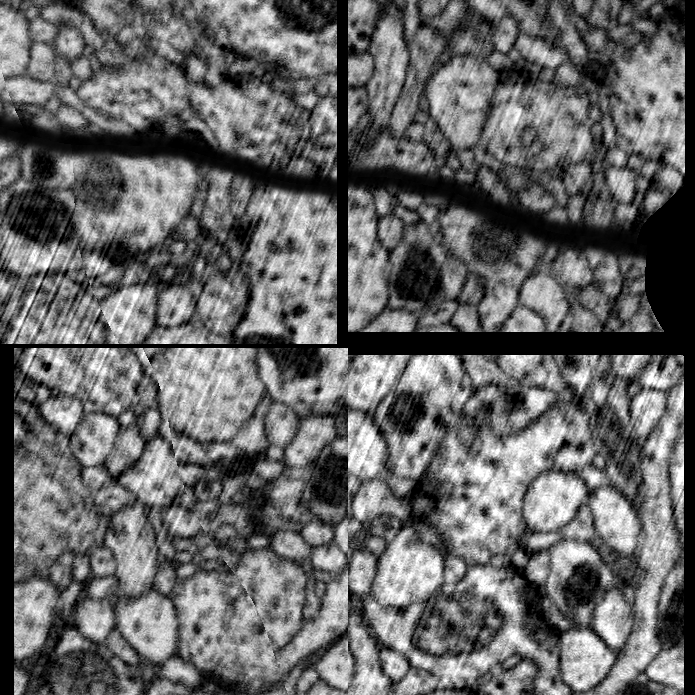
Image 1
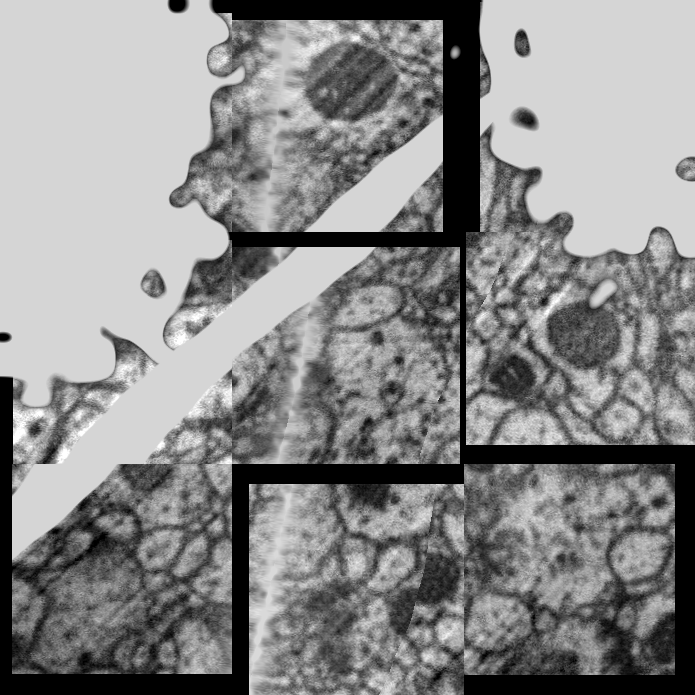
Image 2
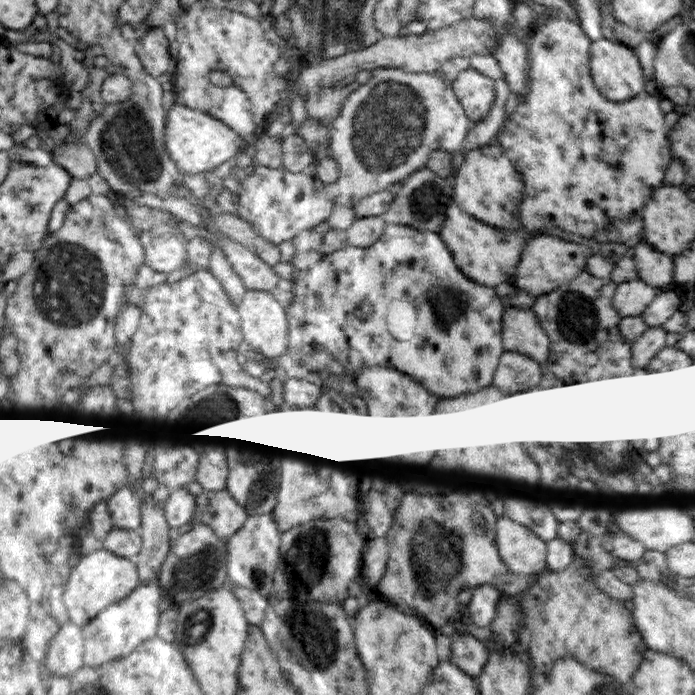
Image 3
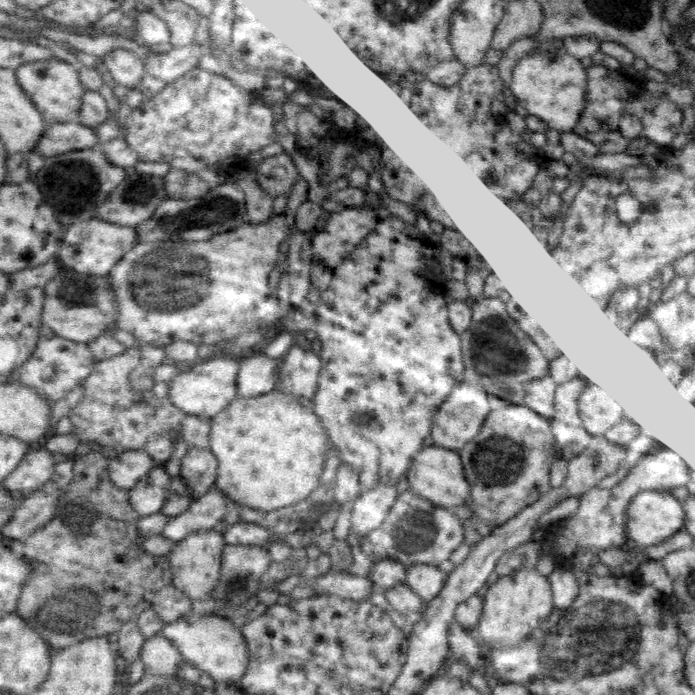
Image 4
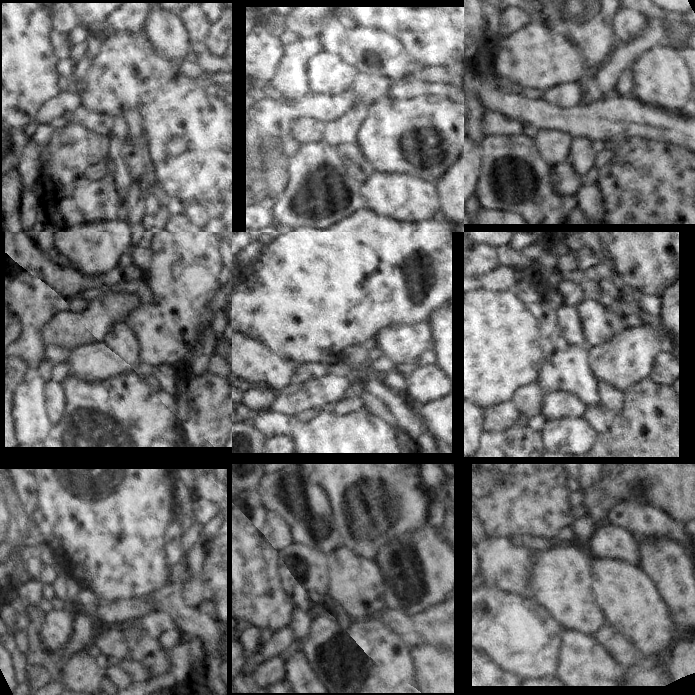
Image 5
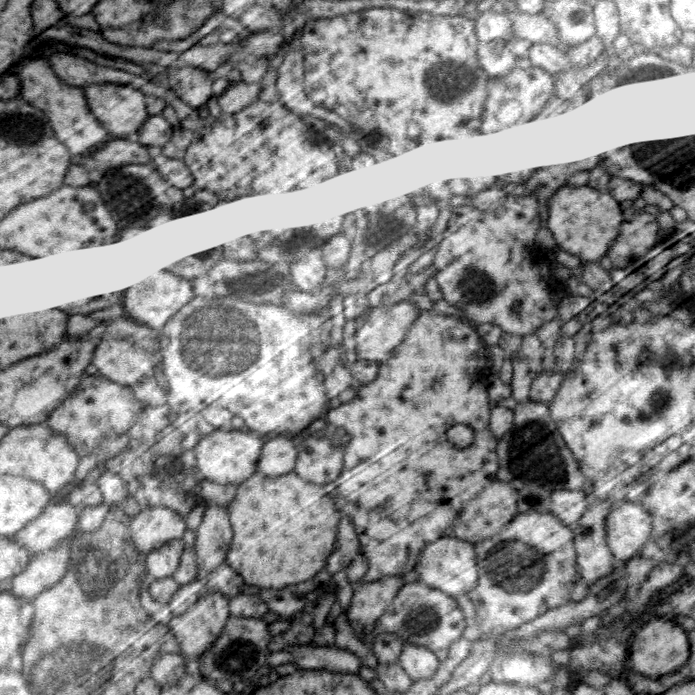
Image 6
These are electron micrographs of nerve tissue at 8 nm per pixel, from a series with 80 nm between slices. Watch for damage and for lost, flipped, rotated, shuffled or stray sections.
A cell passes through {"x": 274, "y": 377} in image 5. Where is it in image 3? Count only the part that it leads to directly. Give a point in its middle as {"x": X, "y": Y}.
{"x": 265, "y": 324}

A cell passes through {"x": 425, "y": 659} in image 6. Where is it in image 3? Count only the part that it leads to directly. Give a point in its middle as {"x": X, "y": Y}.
{"x": 633, "y": 296}

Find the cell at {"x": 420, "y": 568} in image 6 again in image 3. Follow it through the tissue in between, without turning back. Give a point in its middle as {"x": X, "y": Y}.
{"x": 547, "y": 261}

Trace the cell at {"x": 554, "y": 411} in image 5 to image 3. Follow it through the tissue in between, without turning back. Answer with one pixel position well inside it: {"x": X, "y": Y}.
{"x": 530, "y": 510}

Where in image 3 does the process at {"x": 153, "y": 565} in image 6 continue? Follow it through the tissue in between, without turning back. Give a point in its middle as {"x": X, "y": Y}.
{"x": 526, "y": 551}

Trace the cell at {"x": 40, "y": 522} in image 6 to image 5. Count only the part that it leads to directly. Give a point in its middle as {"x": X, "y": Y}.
{"x": 608, "y": 539}

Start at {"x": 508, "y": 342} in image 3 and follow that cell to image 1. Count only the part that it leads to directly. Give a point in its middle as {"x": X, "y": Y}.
{"x": 316, "y": 434}

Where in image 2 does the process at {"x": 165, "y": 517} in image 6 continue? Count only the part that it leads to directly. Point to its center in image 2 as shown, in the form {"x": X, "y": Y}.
{"x": 119, "y": 526}

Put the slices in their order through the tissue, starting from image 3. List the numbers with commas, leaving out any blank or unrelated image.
3, 2, 1, 5, 4, 6

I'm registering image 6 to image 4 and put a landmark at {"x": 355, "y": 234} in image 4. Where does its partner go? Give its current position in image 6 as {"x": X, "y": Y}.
{"x": 405, "y": 331}

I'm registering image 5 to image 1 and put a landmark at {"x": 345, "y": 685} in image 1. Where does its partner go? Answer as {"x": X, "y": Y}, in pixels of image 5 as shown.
{"x": 682, "y": 72}

